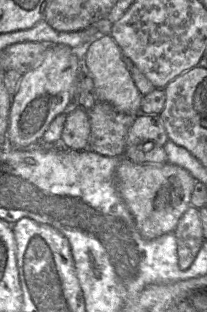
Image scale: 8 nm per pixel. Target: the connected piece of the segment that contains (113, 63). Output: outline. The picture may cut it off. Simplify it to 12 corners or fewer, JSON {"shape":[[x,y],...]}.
{"shape":[[110,35],[79,53],[98,102],[134,116],[144,95]]}

